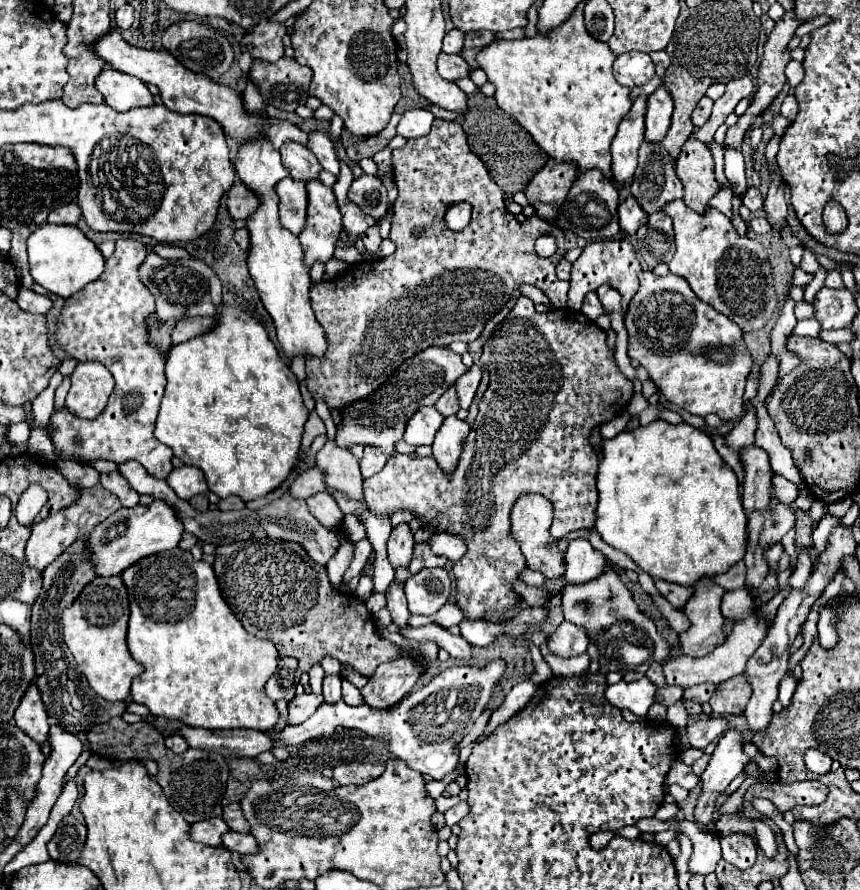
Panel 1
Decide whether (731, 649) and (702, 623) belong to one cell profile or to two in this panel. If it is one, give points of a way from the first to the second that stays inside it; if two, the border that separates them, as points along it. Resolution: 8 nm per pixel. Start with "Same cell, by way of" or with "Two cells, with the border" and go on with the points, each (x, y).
Two cells, with the border (682, 654), (690, 655), (691, 657), (704, 657), (711, 654), (715, 647), (724, 643), (726, 637)

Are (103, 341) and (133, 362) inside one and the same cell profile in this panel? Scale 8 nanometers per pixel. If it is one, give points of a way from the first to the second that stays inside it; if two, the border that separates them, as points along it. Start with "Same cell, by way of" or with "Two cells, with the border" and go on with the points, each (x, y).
Same cell, by way of (120, 351)

